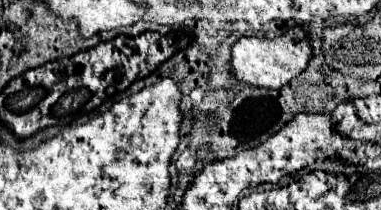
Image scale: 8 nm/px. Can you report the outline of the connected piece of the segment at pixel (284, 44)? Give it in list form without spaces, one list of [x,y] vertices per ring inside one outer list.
[[[304,26],[290,28],[290,32],[274,40],[240,38],[232,48],[232,74],[238,80],[248,82],[252,86],[278,90],[284,84],[288,84],[292,78],[296,78],[308,66],[310,56],[312,56],[312,46],[310,46],[310,38]]]

